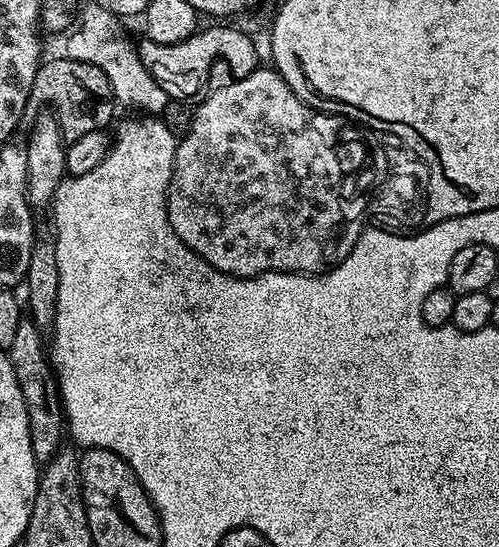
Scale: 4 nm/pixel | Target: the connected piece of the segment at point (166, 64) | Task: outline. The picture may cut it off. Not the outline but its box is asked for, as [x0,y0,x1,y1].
[136,28,259,101]

